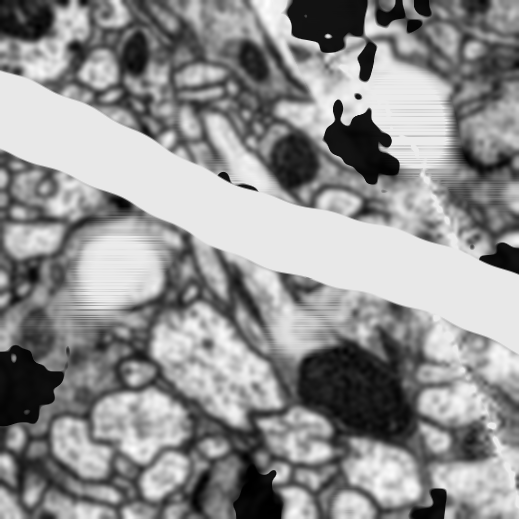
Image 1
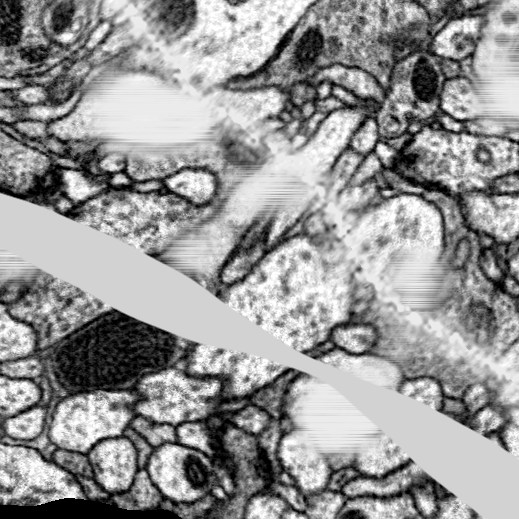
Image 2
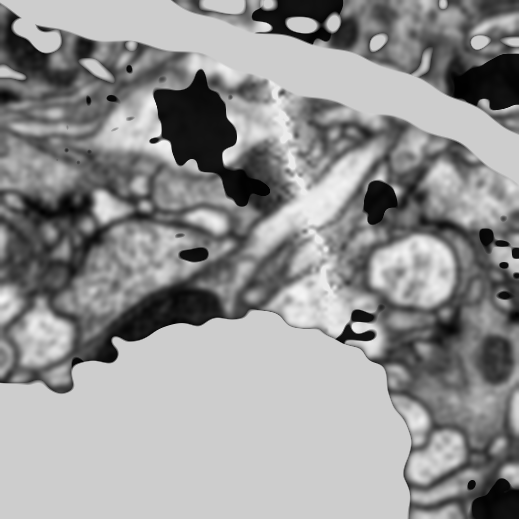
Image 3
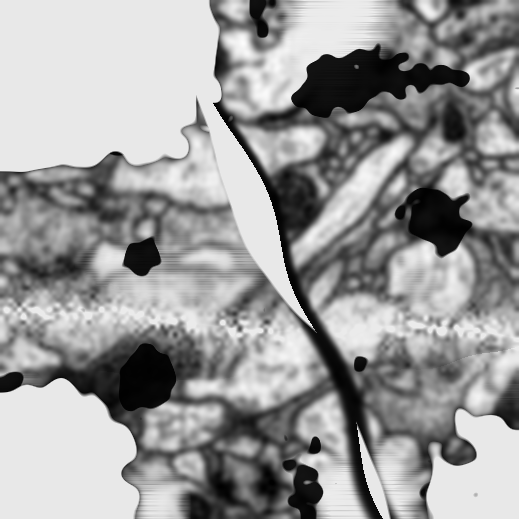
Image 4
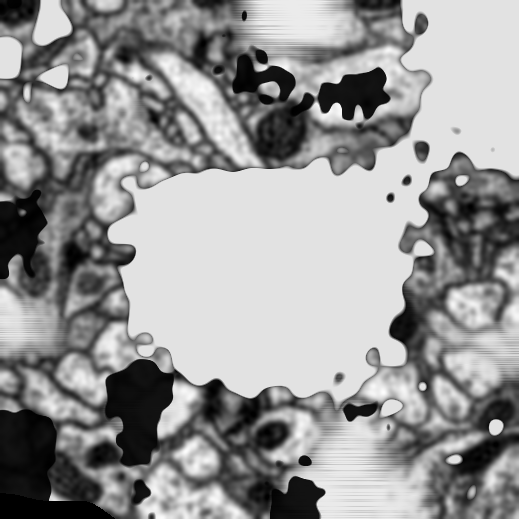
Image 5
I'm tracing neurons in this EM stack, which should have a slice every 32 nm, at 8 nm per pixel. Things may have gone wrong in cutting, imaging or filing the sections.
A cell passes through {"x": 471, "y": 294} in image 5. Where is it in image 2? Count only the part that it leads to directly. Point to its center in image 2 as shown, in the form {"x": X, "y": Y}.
{"x": 1, "y": 339}

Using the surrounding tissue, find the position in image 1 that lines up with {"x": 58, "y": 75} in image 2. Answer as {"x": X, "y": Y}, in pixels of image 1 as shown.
{"x": 453, "y": 29}

